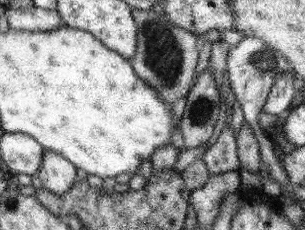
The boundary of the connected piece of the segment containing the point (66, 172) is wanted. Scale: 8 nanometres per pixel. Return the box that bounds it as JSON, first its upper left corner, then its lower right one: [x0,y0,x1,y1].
[35,149,77,196]

